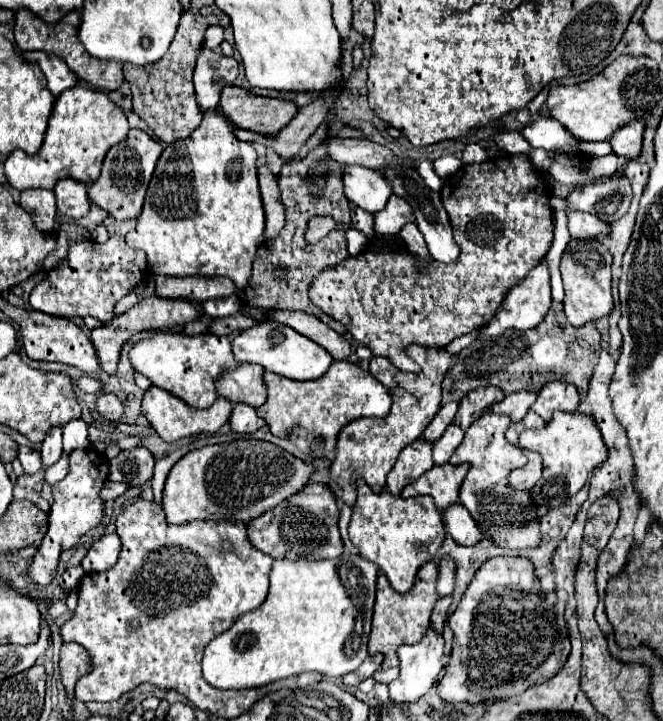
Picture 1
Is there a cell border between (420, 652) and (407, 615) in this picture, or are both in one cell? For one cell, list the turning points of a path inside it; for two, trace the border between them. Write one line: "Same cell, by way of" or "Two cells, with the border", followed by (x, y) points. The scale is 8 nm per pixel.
Two cells, with the border (399, 667), (400, 661), (397, 655), (397, 649), (400, 649), (401, 645), (414, 645), (415, 643), (418, 643), (427, 634), (428, 628), (430, 628)

